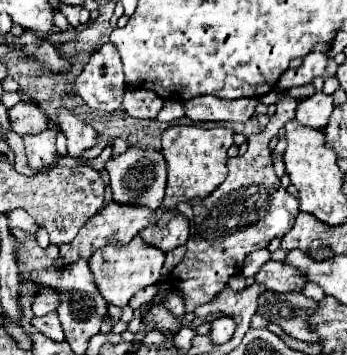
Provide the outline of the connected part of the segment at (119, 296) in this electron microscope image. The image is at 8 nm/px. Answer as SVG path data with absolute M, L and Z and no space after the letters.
M134 236L128 244L118 244L110 242L102 248L98 248L90 258L88 266L94 274L94 282L98 286L98 292L108 304L114 306L126 306L128 300L142 288L158 282L160 278L160 268L164 264L164 252L158 250L156 246L148 246L142 242L140 236Z

